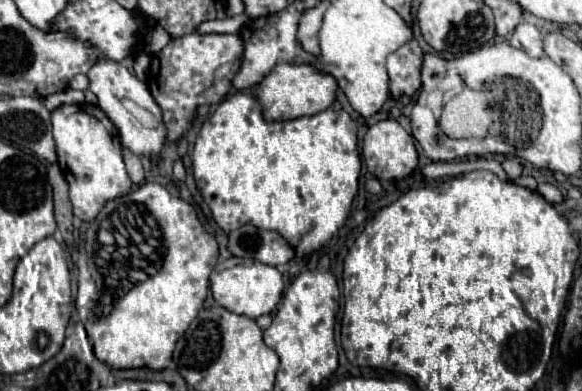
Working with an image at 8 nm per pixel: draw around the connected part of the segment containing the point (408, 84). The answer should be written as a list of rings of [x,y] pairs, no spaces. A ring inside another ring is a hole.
[[[416,38],[402,44],[388,56],[388,88],[392,100],[400,100],[404,94],[412,96],[420,88],[420,62],[422,48],[418,46]]]

